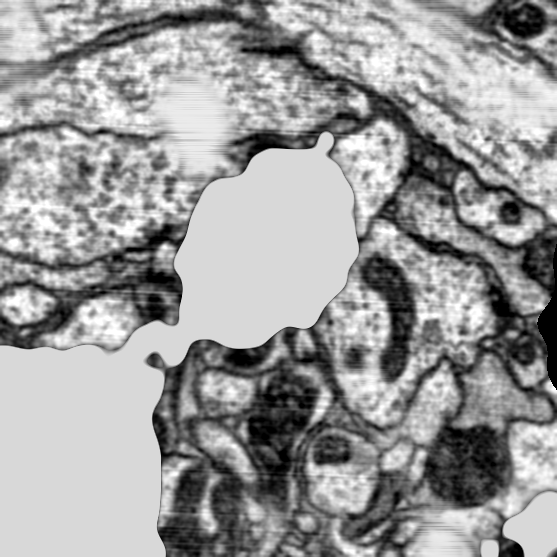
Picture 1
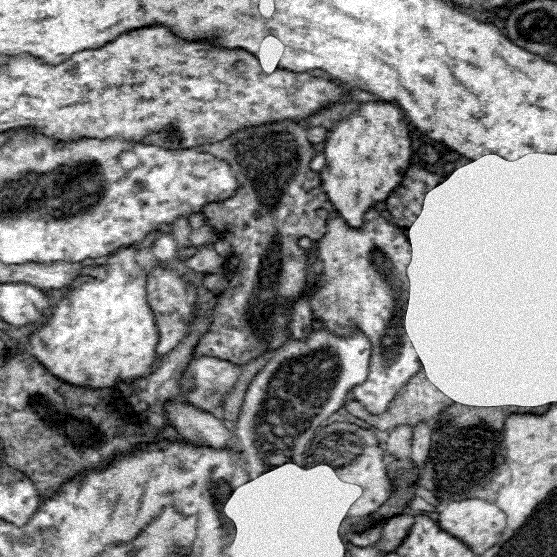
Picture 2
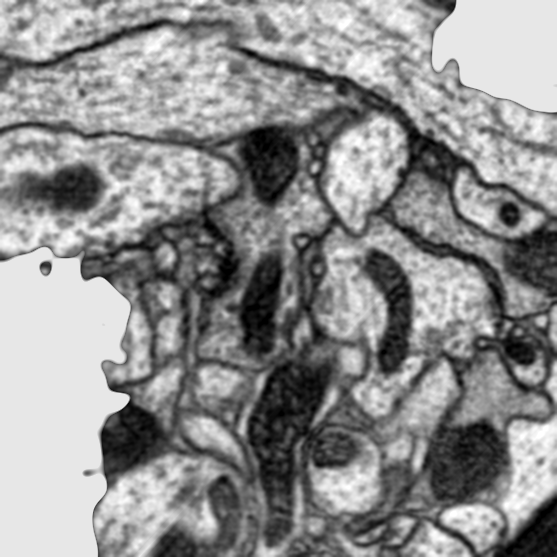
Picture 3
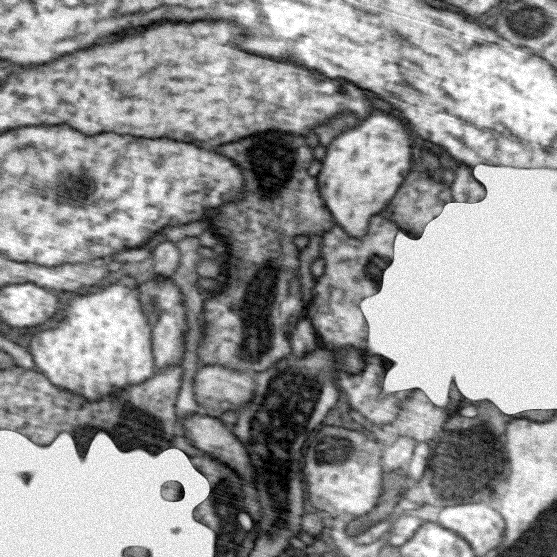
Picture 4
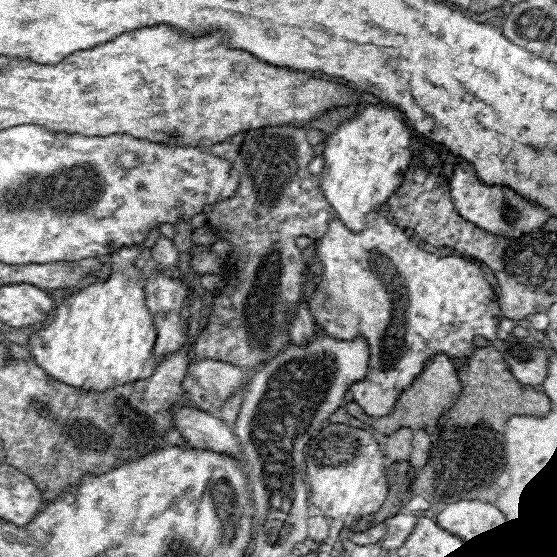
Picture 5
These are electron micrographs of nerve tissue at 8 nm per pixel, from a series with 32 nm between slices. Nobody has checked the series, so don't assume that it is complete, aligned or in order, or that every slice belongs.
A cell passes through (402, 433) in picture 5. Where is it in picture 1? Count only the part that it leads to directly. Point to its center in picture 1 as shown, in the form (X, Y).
(394, 462)

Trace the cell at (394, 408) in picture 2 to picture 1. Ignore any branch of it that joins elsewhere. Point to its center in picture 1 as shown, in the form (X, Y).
(440, 397)

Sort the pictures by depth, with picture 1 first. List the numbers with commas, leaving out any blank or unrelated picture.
1, 4, 3, 5, 2

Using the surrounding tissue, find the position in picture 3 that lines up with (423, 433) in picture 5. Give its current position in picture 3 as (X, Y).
(423, 433)

